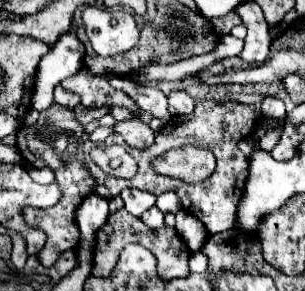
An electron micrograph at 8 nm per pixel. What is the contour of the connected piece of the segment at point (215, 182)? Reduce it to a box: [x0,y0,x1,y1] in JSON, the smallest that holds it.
[84,100,259,234]

